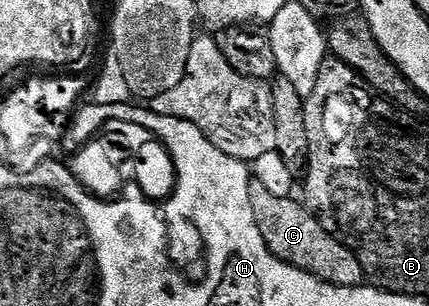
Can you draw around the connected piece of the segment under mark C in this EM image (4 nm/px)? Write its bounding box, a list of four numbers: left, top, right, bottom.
[248,177,363,286]

